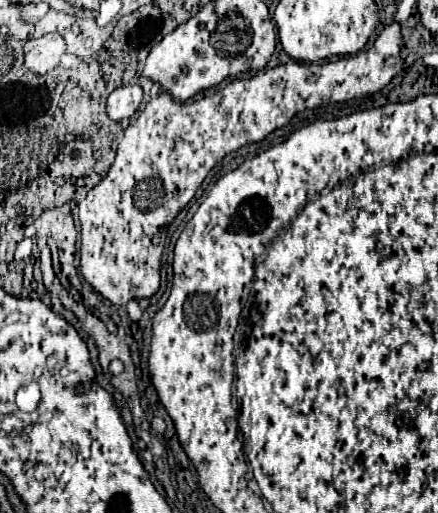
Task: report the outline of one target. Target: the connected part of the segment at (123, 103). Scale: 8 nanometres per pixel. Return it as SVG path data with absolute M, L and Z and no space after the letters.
M127 84L111 92L107 98L107 114L113 120L131 118L143 100L143 88L139 84Z

